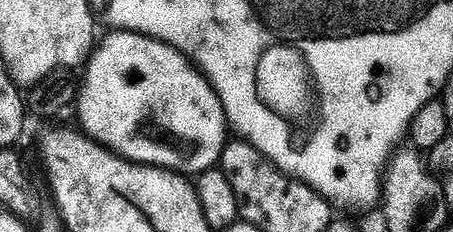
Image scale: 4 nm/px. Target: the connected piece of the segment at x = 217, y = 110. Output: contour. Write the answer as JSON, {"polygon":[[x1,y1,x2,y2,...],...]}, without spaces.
{"polygon":[[115,29,110,33,112,35,104,43,102,40,88,58,85,64,87,72,83,75,83,88,80,86,77,91,77,107,79,103,79,119,83,122,81,124,82,130,95,142,103,144,107,150,118,153,130,162,148,167,161,167,165,171,173,171,184,177,198,176,199,172,207,171,210,167,216,166,219,158,223,156,224,147,229,142,229,124,221,101,217,97,217,93,211,88,210,83,207,82,206,75,200,73,187,56,175,51,159,39,151,39,148,35,141,35,137,31,124,31,122,29]]}

